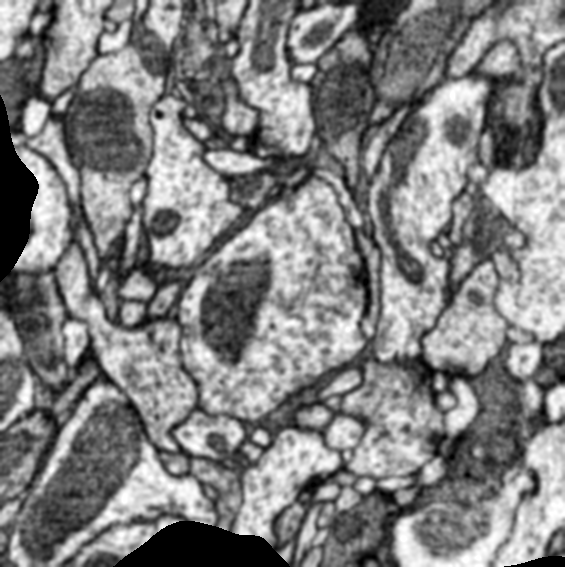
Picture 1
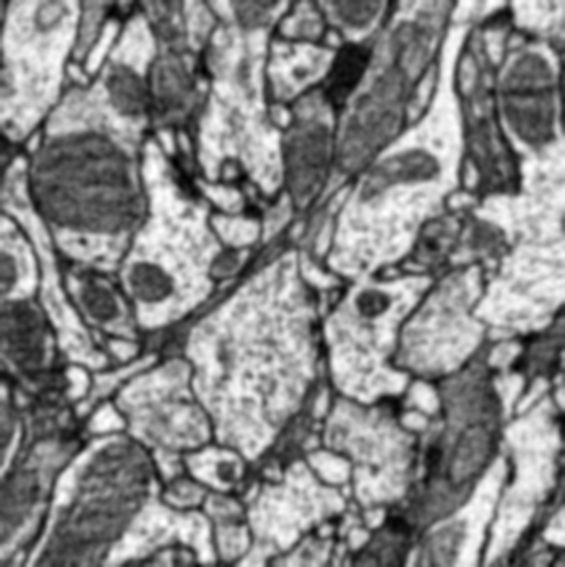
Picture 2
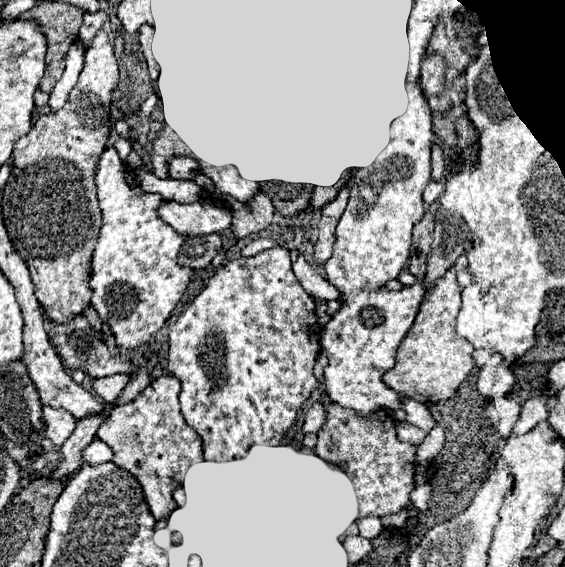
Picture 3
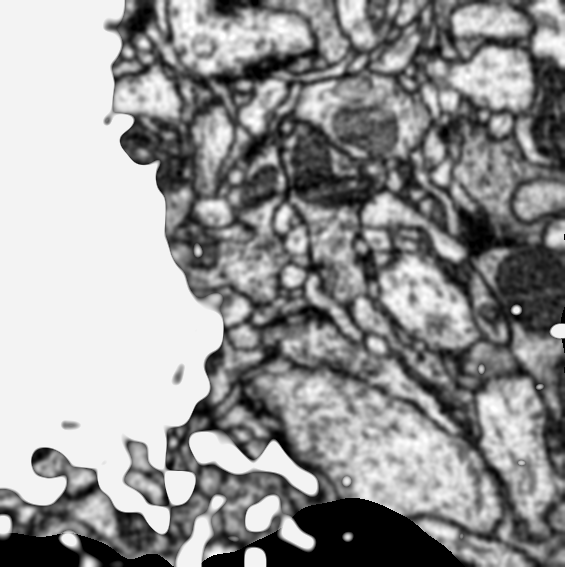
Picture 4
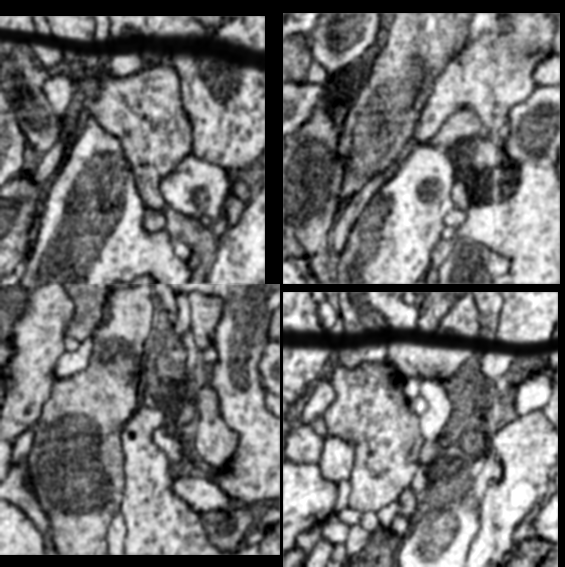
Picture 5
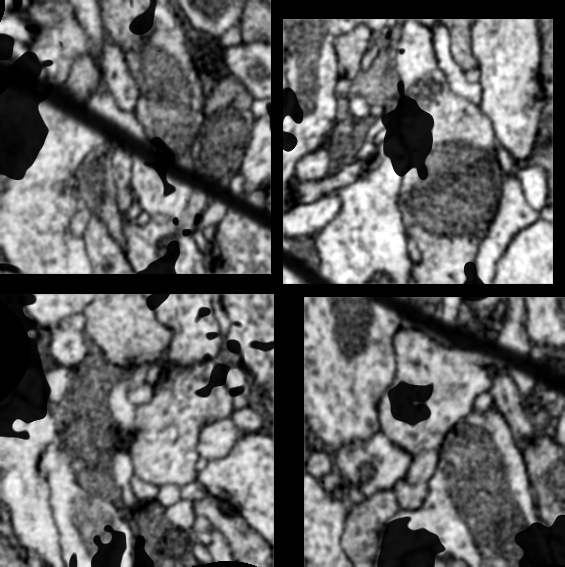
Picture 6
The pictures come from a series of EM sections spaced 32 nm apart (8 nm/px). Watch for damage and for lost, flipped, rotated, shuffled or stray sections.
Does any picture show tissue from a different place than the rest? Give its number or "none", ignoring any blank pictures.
4

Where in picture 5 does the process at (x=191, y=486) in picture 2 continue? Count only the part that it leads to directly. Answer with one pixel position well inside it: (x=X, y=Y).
(x=153, y=222)

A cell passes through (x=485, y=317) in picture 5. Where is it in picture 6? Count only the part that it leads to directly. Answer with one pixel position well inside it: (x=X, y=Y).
(x=79, y=221)

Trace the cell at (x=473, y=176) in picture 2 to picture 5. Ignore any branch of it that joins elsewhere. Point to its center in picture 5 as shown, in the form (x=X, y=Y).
(x=459, y=193)

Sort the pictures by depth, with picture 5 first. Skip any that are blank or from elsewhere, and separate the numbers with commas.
5, 1, 6, 3, 2

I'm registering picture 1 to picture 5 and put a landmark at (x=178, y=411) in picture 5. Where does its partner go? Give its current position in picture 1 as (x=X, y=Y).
(x=202, y=98)

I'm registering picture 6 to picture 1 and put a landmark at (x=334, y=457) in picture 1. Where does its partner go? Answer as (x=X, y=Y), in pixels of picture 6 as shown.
(x=211, y=468)

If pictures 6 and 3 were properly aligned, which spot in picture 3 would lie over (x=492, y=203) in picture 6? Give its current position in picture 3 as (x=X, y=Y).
(x=9, y=223)

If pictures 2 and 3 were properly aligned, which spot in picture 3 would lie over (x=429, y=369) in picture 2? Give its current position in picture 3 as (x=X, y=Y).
(x=423, y=391)

